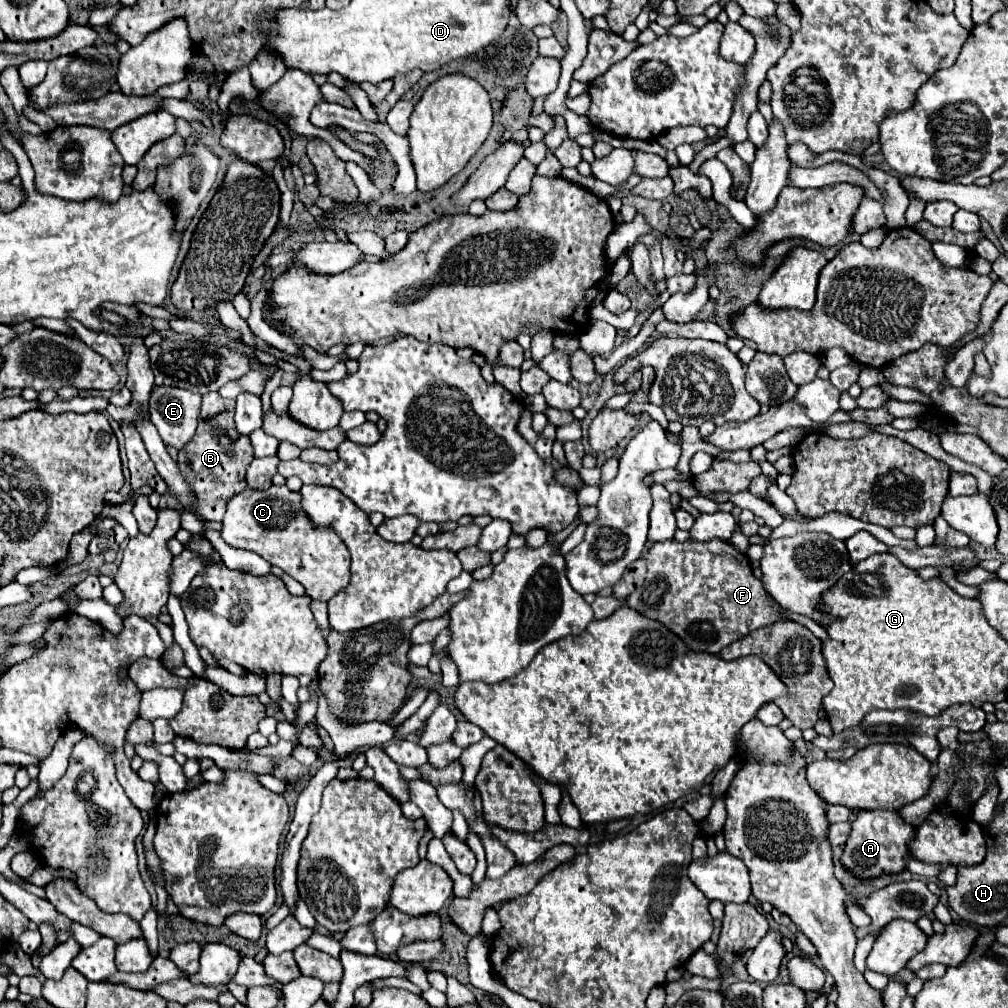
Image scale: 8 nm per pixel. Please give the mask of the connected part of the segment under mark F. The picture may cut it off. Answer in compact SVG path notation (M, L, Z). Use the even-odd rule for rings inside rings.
M725 540L655 542L647 552L645 582L639 590L635 590L627 598L627 606L651 620L663 622L663 626L669 628L671 632L675 632L675 636L679 636L689 646L691 652L707 652L707 654L719 654L725 646L733 644L735 640L741 640L755 628L781 620L781 616L777 612L779 604L765 596L763 582L753 576L749 558L745 554L741 554L739 550L735 550Z

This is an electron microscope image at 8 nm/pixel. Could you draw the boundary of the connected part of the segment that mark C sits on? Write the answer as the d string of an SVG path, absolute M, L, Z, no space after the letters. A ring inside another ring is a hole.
M271 486L267 490L247 488L245 492L233 496L227 502L227 514L223 518L221 536L229 546L255 552L269 564L279 566L285 574L293 576L299 584L303 584L305 594L311 596L313 600L323 600L323 602L331 600L331 596L341 592L351 580L351 570L349 570L351 558L343 540L329 528L315 528L315 524L307 520L307 514L301 508L301 492L291 492L287 486Z

